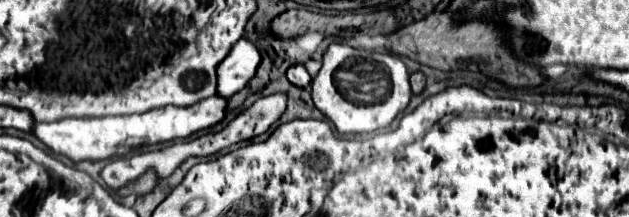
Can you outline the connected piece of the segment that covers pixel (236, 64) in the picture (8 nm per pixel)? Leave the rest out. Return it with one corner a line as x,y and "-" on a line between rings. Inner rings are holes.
240,38
240,42
236,42
236,46
230,50
228,58
224,58
224,62
220,64
218,94
230,98
240,92
254,78
260,60
262,56
258,48
250,40

